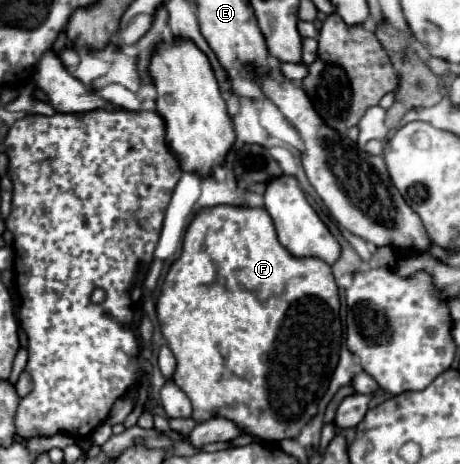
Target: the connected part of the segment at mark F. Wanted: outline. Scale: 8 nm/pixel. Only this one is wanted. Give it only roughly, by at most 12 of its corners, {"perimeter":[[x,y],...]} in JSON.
{"perimeter":[[265,209],[189,225],[157,299],[197,423],[297,439],[339,291]]}

